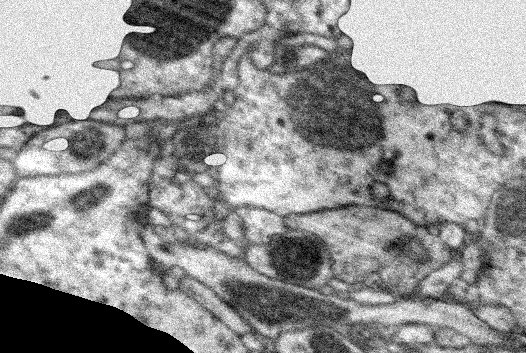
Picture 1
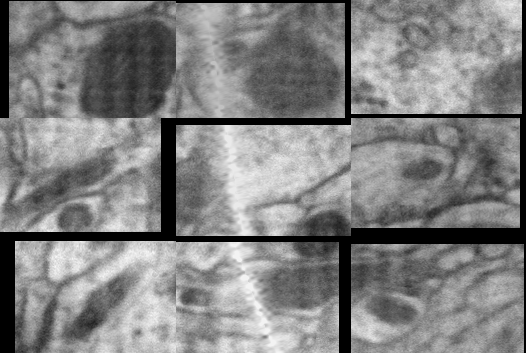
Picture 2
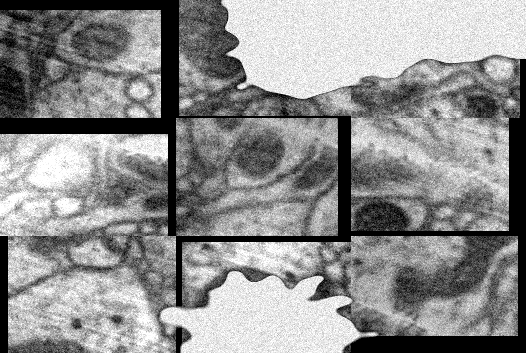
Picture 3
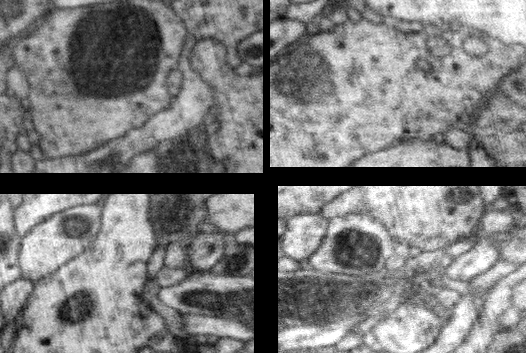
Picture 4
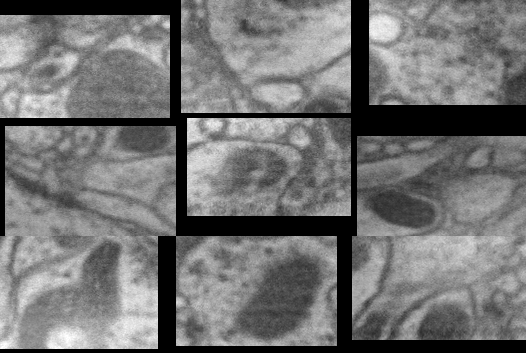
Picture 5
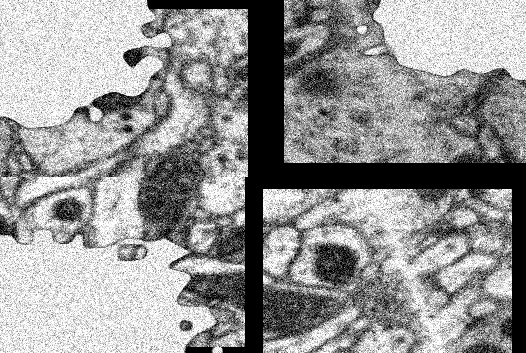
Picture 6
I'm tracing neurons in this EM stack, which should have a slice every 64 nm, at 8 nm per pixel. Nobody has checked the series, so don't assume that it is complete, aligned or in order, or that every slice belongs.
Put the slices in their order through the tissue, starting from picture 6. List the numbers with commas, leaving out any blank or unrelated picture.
6, 4, 2, 1, 3, 5

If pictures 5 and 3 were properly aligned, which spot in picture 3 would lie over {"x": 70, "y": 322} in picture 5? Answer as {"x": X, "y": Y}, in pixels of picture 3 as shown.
{"x": 439, "y": 263}

